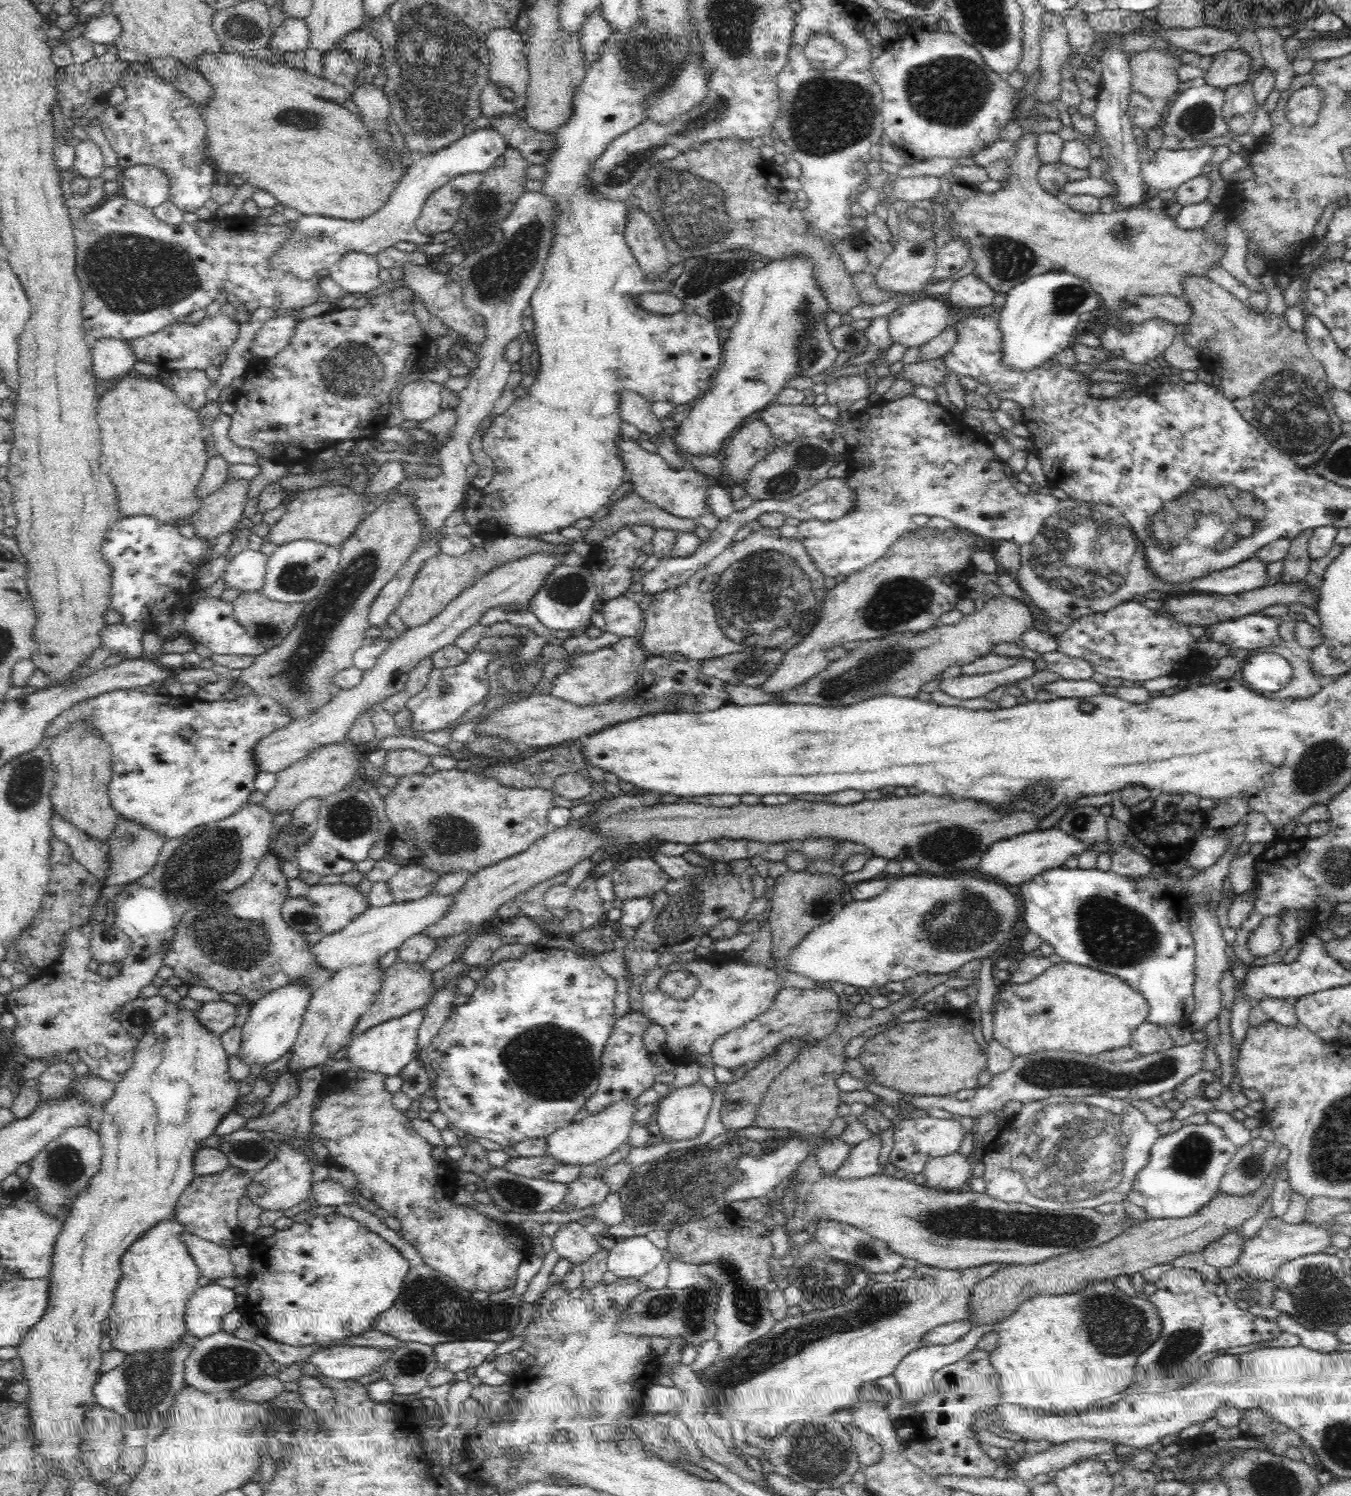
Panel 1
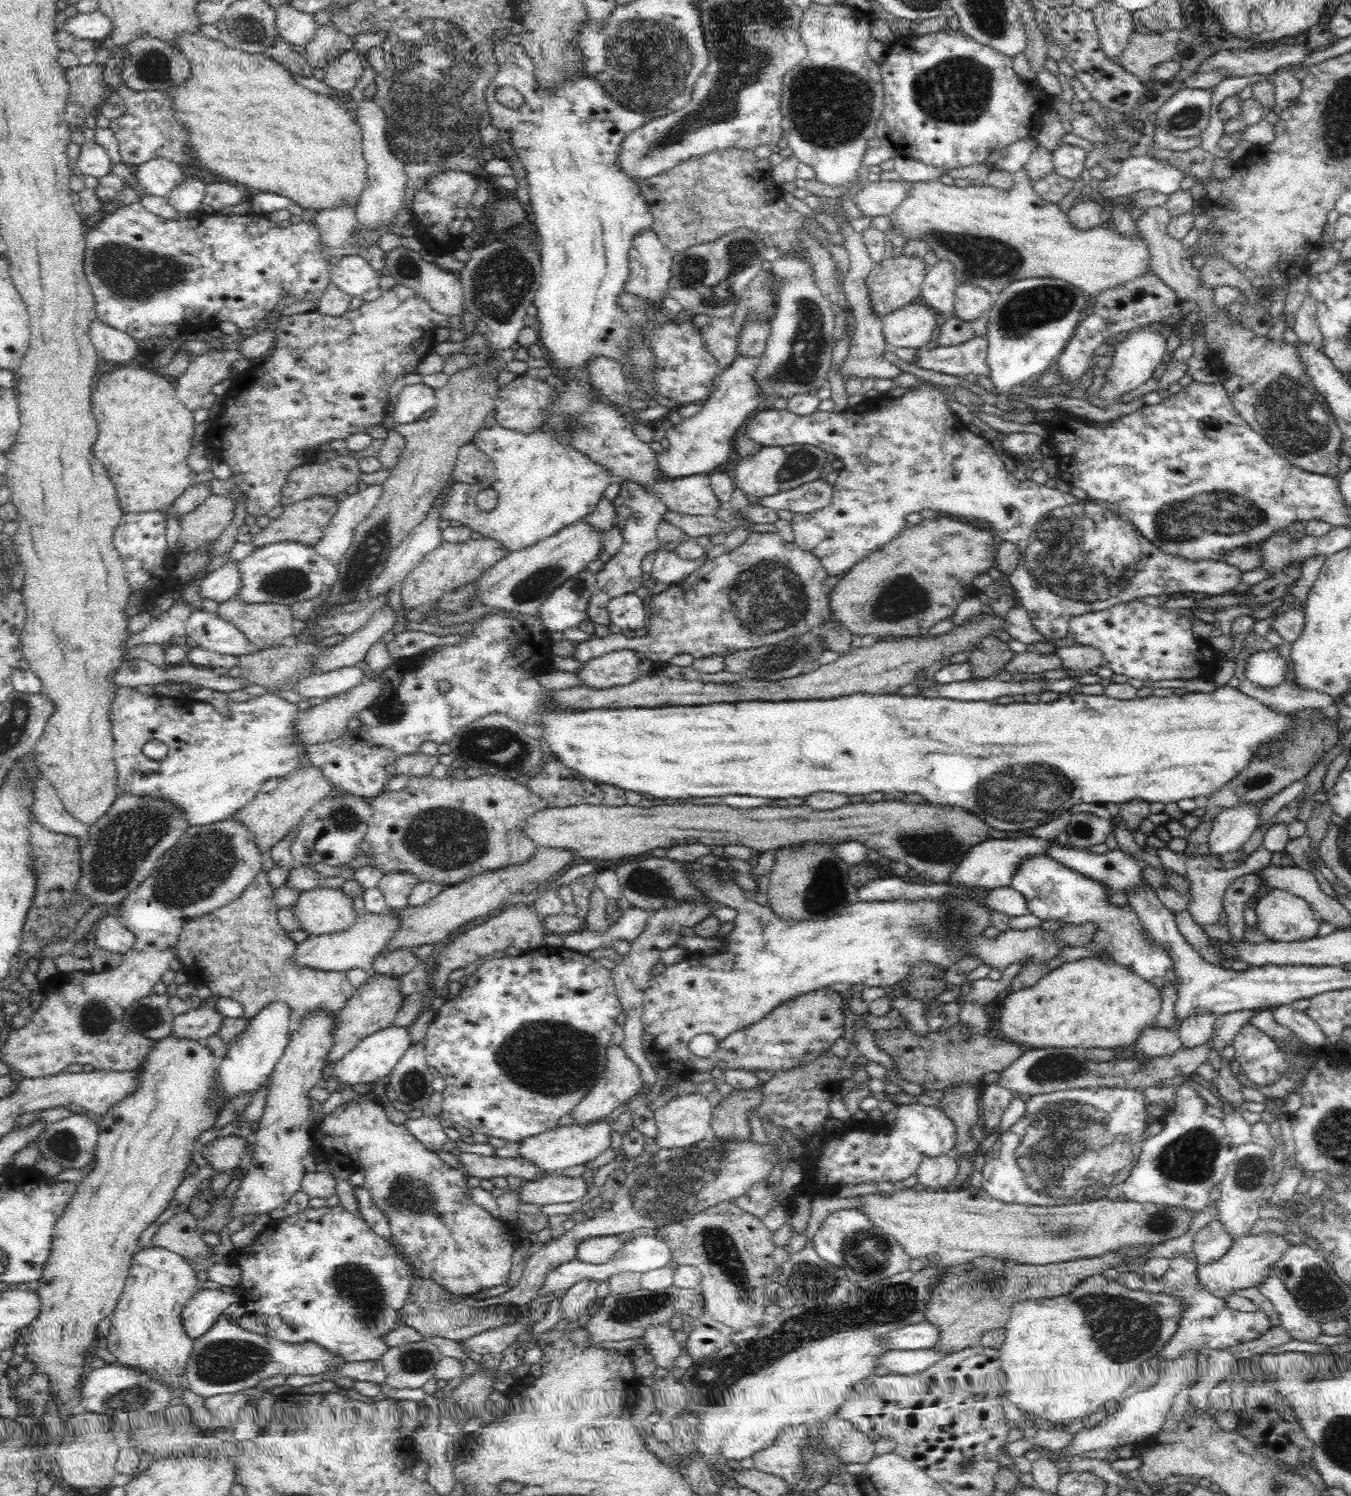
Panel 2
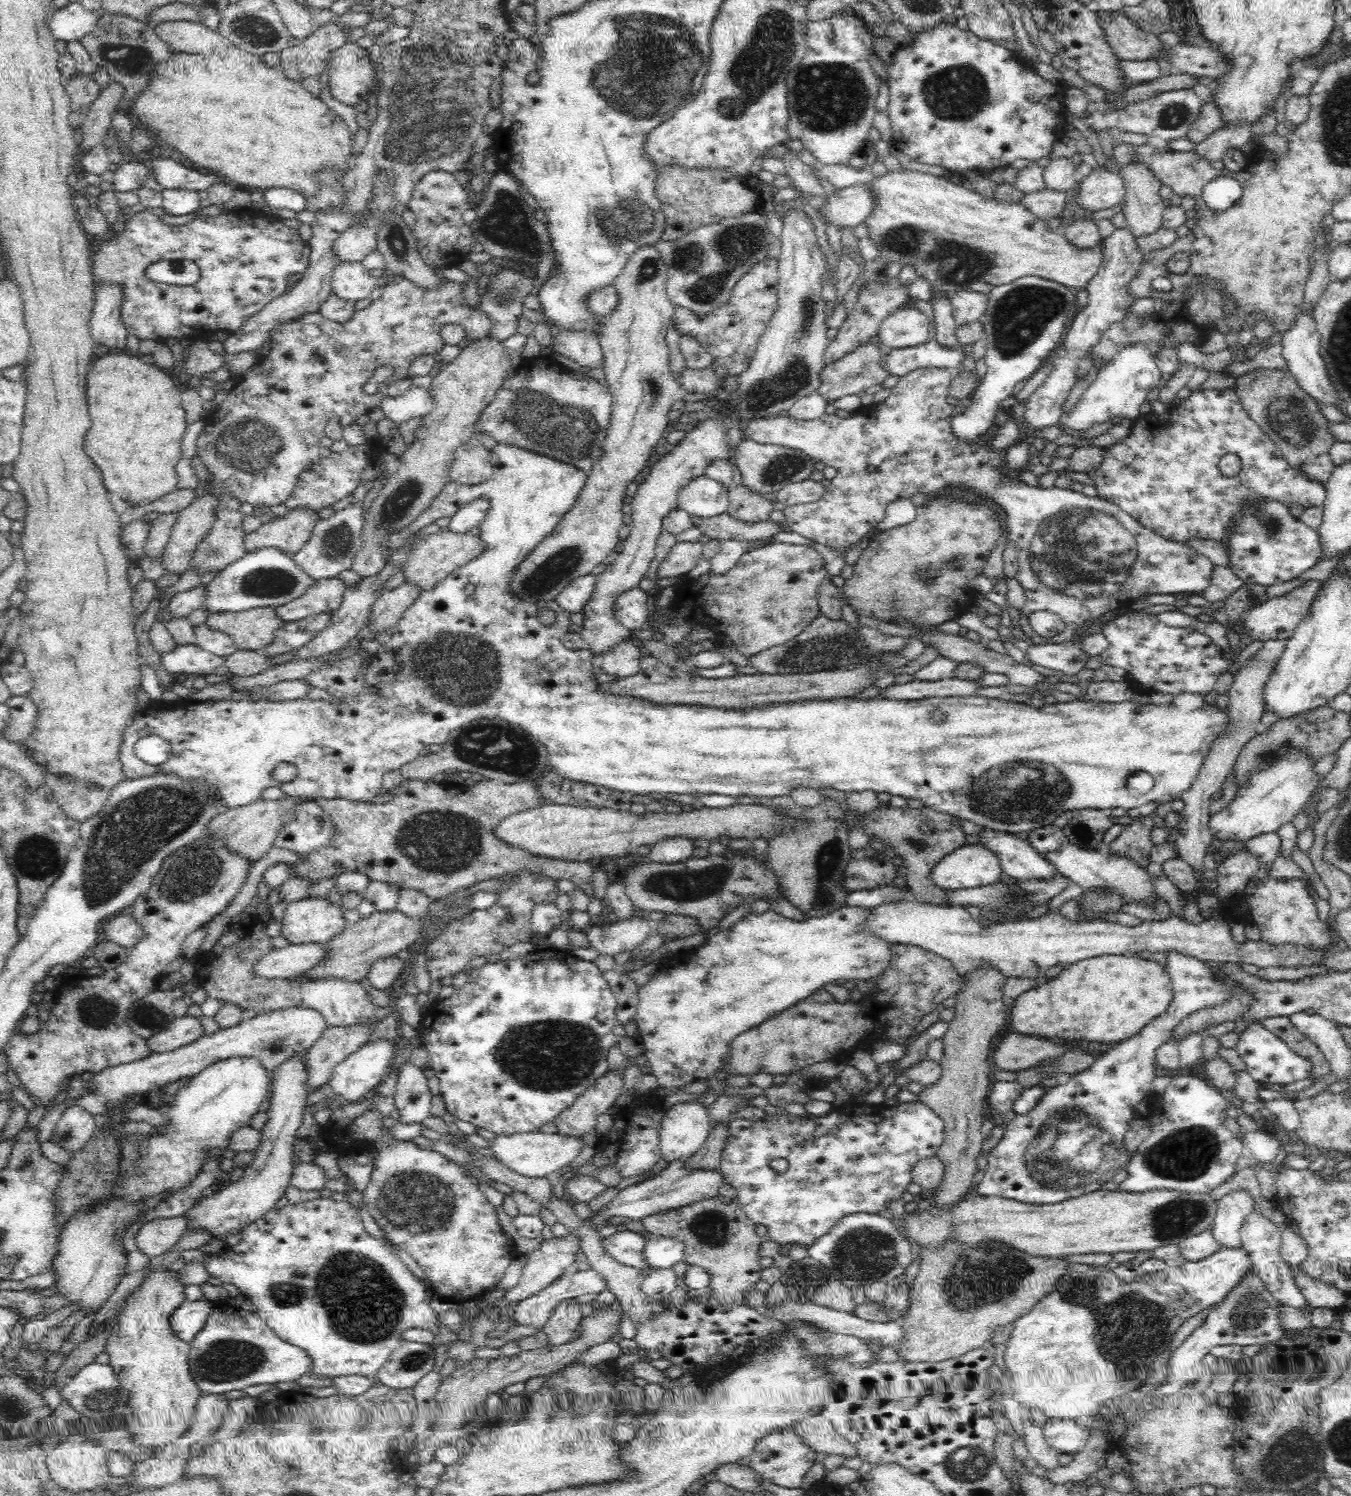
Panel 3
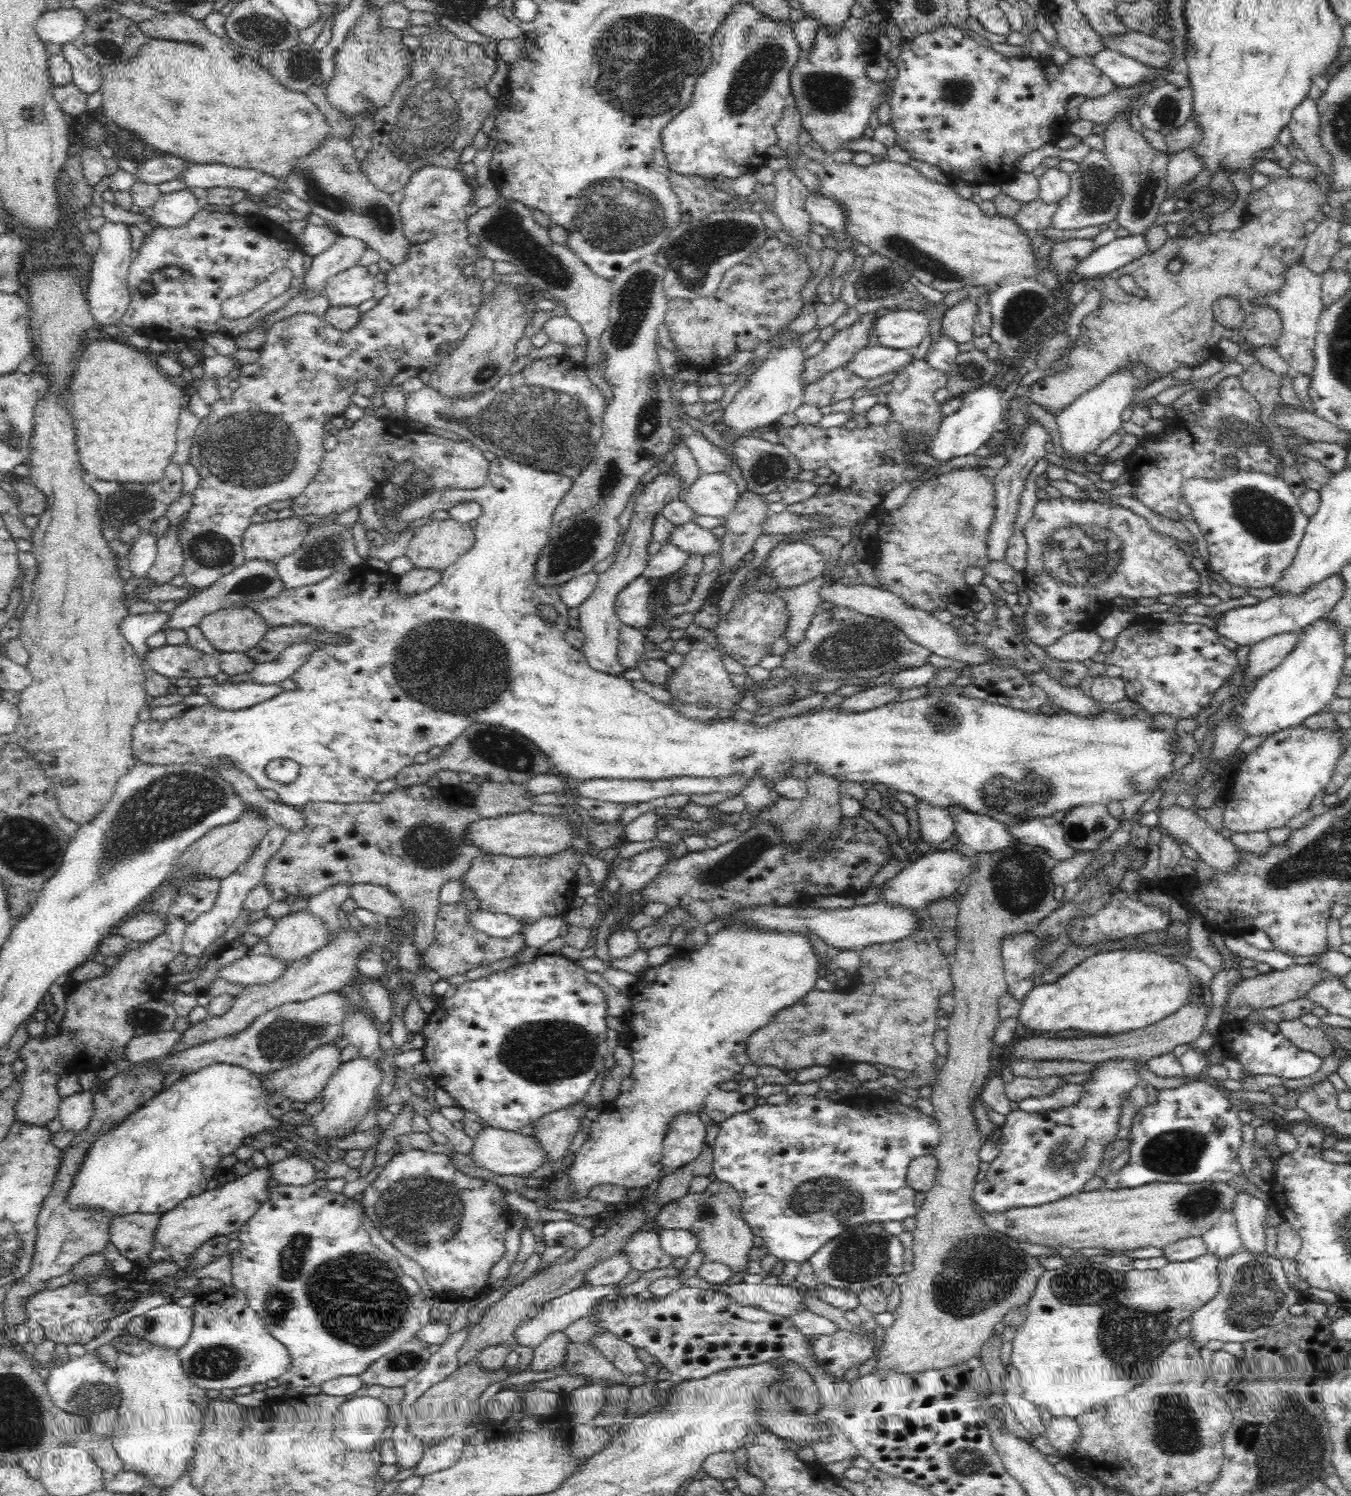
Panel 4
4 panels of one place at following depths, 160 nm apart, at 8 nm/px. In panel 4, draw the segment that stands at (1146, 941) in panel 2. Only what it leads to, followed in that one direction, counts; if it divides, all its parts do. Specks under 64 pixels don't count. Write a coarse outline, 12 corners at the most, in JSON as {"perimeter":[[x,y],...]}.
{"perimeter":[[948,807],[963,848],[1002,852],[1020,843],[1006,825]]}

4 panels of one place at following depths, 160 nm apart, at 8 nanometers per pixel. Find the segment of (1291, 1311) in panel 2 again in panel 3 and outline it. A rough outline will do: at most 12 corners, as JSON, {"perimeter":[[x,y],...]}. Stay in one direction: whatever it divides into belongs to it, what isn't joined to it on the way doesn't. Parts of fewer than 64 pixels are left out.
{"perimeter":[[1250,1213],[1240,1227],[1256,1277],[1280,1306],[1307,1306],[1281,1257],[1281,1226]]}

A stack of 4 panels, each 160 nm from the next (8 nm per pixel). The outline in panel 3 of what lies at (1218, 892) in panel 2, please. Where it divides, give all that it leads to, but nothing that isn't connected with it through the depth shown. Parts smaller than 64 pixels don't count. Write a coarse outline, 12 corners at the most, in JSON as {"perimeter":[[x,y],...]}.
{"perimeter":[[1267,640],[1234,677],[1231,723],[1181,794],[1178,857],[1205,872],[1212,794],[1265,712],[1286,640]]}

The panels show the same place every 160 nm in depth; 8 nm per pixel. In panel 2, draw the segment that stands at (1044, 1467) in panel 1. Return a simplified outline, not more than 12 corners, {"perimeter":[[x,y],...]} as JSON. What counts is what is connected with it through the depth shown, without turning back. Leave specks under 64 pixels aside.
{"perimeter":[[1196,1358],[1168,1362],[1157,1384],[1051,1452],[1067,1457],[1136,1445],[1157,1434],[1174,1397],[1197,1380]]}

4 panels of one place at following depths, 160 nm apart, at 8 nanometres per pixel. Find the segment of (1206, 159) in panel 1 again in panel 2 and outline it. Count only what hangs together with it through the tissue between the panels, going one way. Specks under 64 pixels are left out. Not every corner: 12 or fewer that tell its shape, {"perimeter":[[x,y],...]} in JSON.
{"perimeter":[[1147,153],[1125,158],[1099,188],[1115,200],[1140,190],[1169,196],[1185,174]]}

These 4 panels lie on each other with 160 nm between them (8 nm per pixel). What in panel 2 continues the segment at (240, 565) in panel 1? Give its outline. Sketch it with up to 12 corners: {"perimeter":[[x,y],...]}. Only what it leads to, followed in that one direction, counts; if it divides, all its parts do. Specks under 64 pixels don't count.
{"perimeter":[[227,562],[204,578],[202,599],[237,598],[239,562]]}

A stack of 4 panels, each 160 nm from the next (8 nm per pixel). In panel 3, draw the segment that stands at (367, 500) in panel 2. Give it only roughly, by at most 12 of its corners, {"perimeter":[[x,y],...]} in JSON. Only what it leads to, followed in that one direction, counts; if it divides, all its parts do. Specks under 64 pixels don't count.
{"perimeter":[[362,501],[320,519],[293,559],[315,580],[350,569]]}

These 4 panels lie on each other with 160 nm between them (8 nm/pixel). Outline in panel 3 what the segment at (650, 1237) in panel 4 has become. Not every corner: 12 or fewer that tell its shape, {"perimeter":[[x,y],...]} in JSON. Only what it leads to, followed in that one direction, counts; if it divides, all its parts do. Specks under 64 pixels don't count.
{"perimeter":[[618,1228],[600,1245],[612,1259],[646,1268],[644,1234]]}

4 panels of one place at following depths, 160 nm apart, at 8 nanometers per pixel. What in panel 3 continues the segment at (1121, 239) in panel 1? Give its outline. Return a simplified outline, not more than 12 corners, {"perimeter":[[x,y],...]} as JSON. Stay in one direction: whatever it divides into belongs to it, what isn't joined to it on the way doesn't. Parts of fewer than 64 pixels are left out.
{"perimeter":[[900,169],[864,224],[935,296],[1019,278],[1085,290],[1079,248],[1018,203]]}

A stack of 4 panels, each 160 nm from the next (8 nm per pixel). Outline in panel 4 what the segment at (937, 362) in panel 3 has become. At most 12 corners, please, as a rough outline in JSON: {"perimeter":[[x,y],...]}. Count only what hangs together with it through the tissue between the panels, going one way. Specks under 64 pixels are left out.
{"perimeter":[[867,346],[845,367],[862,378],[896,374],[914,350]]}

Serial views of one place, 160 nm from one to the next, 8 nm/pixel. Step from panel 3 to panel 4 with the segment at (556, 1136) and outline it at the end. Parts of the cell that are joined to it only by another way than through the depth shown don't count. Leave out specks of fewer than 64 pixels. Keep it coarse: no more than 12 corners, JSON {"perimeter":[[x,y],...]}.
{"perimeter":[[483,1126],[472,1162],[500,1176],[548,1161],[536,1137]]}

